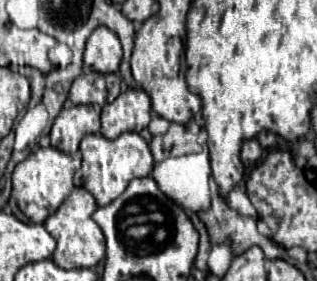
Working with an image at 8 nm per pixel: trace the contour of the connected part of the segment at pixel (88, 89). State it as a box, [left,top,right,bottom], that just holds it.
[69,72,107,104]

